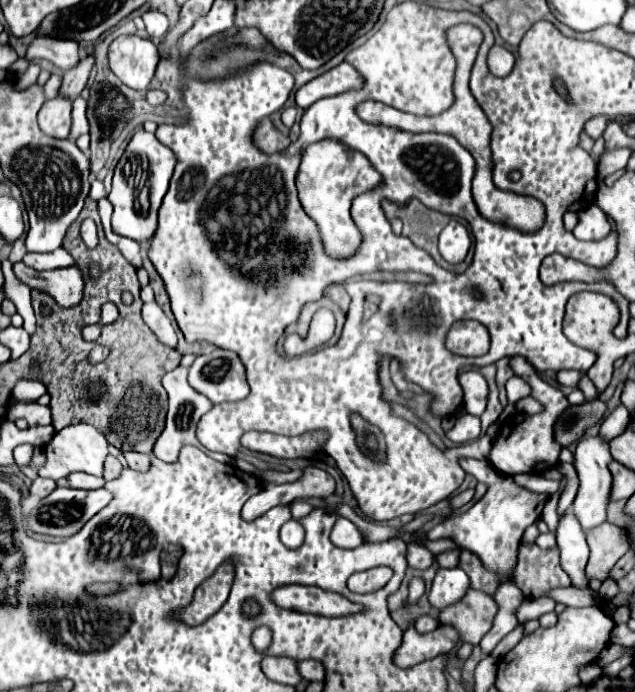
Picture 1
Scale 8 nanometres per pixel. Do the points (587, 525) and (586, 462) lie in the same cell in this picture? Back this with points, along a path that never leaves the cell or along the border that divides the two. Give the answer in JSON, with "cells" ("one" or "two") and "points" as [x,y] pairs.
{"cells":"one","points":[[595,493]]}

